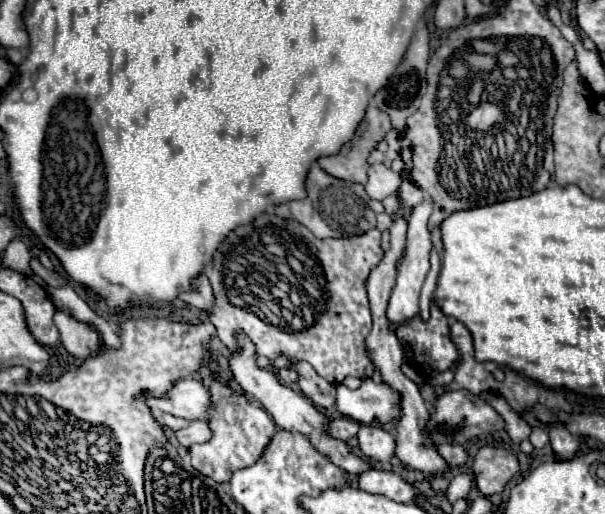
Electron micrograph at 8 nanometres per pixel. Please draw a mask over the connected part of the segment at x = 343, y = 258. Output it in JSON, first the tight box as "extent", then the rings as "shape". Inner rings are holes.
{"extent":[206,212,384,384],"shape":[[[266,212],[258,216],[252,224],[236,228],[228,236],[228,240],[218,248],[214,260],[210,262],[206,274],[216,294],[216,306],[210,320],[218,330],[220,342],[230,352],[238,352],[236,334],[242,332],[254,342],[256,356],[264,354],[270,360],[286,356],[294,364],[304,360],[312,364],[312,368],[330,384],[340,384],[346,376],[356,376],[356,378],[372,376],[374,364],[366,350],[366,336],[372,328],[372,314],[366,300],[364,282],[370,270],[382,260],[382,256],[384,252],[380,248],[380,230],[376,228],[372,228],[362,236],[340,238],[340,240],[336,238],[318,240],[306,226],[298,224],[296,220],[284,220],[272,212]],[[292,284],[298,286],[298,298],[290,296],[294,288]]]}

